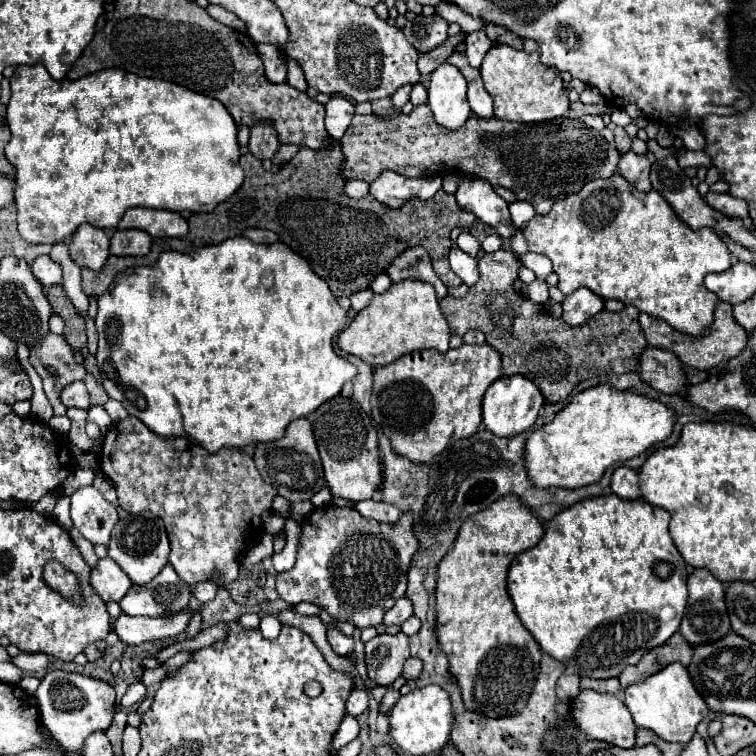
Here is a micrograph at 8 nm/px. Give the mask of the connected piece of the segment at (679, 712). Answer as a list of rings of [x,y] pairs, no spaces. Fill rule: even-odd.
[[[679,662],[661,668],[659,672],[651,674],[651,678],[639,684],[627,686],[623,690],[623,702],[629,708],[637,726],[649,728],[663,740],[677,744],[687,744],[693,738],[697,724],[709,714],[705,700],[699,696],[699,692],[693,688],[689,680],[687,668]]]

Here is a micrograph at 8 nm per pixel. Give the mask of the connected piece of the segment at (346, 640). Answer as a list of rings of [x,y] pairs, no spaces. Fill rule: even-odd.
[[[329,628],[329,630],[327,630],[327,642],[331,644],[333,652],[339,654],[339,656],[349,656],[349,654],[353,652],[353,638],[341,634],[341,632],[335,630],[335,628]]]

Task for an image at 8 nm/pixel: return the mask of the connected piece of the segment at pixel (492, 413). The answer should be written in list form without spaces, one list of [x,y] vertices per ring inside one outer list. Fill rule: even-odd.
[[[519,374],[517,376],[501,376],[485,392],[483,424],[495,436],[515,436],[515,434],[529,430],[535,424],[543,404],[545,404],[545,398],[541,394],[541,390],[529,378],[519,376]]]

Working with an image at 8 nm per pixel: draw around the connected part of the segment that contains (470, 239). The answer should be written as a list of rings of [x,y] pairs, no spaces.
[[[461,232],[456,243],[459,248],[473,258],[477,257],[477,253],[481,248],[481,243],[468,232]]]

